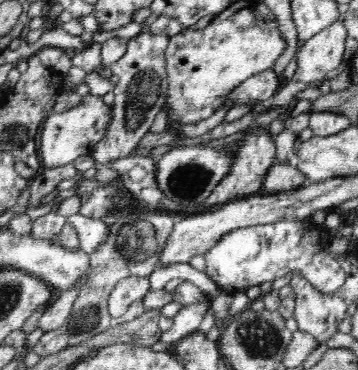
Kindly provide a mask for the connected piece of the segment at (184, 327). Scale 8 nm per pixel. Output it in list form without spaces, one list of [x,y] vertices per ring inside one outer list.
[[[208,299],[202,303],[184,306],[173,318],[173,325],[160,335],[160,342],[174,344],[187,334],[193,333],[200,322],[204,320],[205,314],[210,309],[212,300]]]

